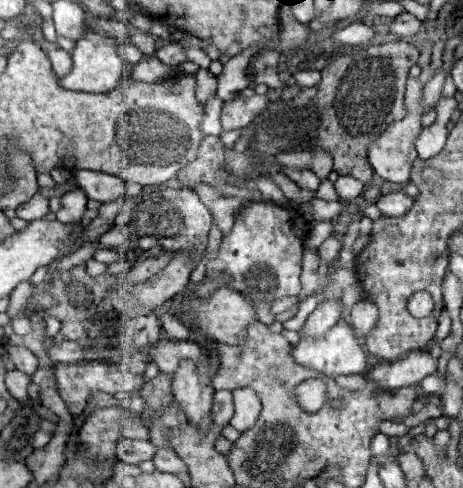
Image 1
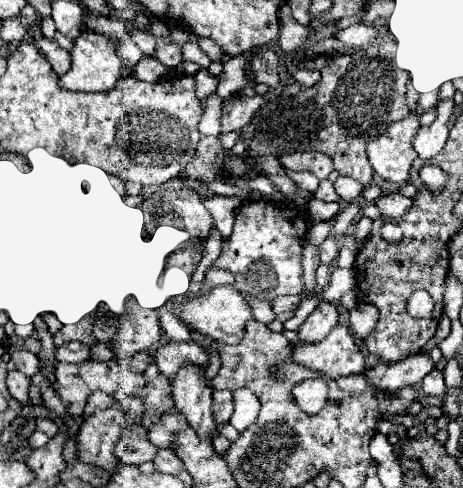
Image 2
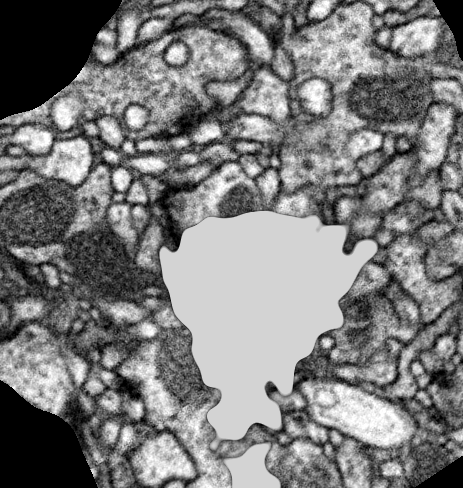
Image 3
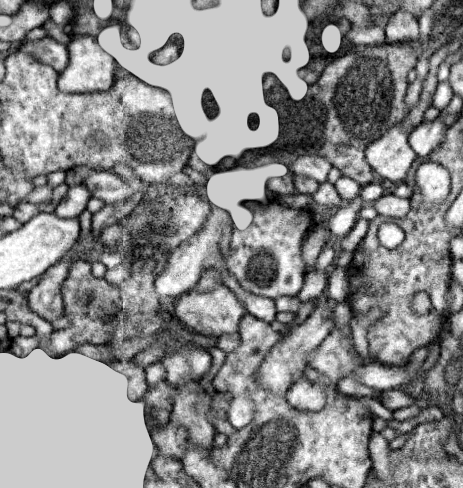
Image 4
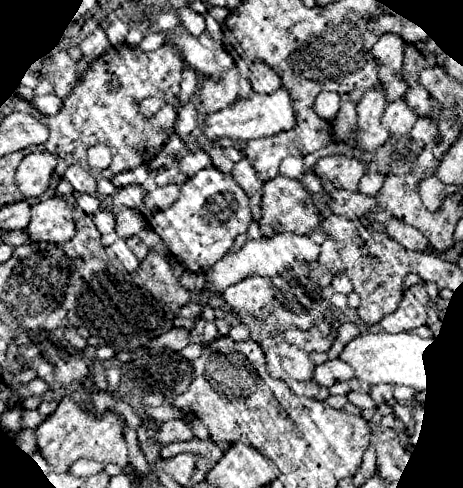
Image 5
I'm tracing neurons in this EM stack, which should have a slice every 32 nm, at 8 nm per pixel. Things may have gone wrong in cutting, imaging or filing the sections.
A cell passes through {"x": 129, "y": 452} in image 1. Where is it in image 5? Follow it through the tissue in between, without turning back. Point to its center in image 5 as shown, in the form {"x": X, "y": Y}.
{"x": 425, "y": 131}

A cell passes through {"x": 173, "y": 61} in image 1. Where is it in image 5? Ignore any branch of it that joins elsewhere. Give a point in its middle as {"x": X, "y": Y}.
{"x": 176, "y": 429}

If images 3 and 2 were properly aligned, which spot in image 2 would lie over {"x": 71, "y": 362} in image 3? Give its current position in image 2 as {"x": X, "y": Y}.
{"x": 222, "y": 45}

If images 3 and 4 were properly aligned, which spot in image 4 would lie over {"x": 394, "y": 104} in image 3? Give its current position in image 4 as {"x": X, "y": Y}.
{"x": 258, "y": 457}

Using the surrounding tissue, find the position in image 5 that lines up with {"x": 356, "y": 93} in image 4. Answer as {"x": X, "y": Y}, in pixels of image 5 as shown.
{"x": 42, "y": 292}

